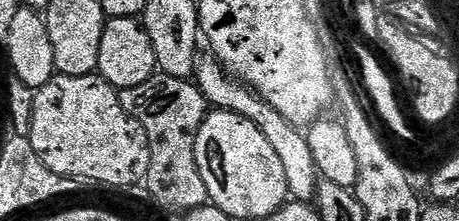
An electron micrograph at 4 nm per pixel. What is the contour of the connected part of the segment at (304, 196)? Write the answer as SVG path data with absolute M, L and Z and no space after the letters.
M206 54L199 59L196 69L196 83L204 94L207 105L224 112L235 112L252 122L268 138L272 150L276 150L280 163L284 165L284 178L288 178L290 196L298 202L310 202L315 199L319 182L318 167L312 159L312 150L308 146L303 129L299 125L288 122L280 110L276 110L264 98L260 98L250 88L235 82L224 71L213 55Z

